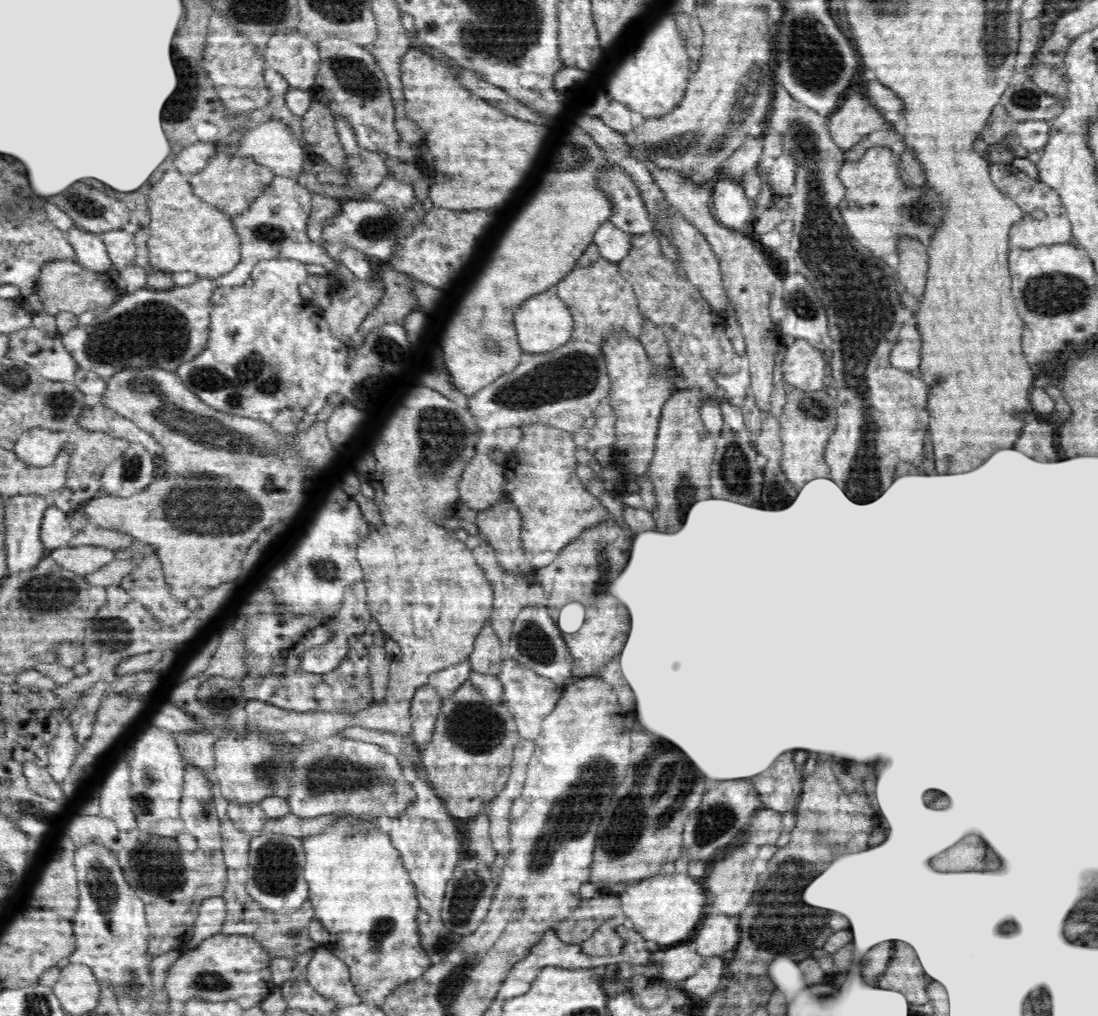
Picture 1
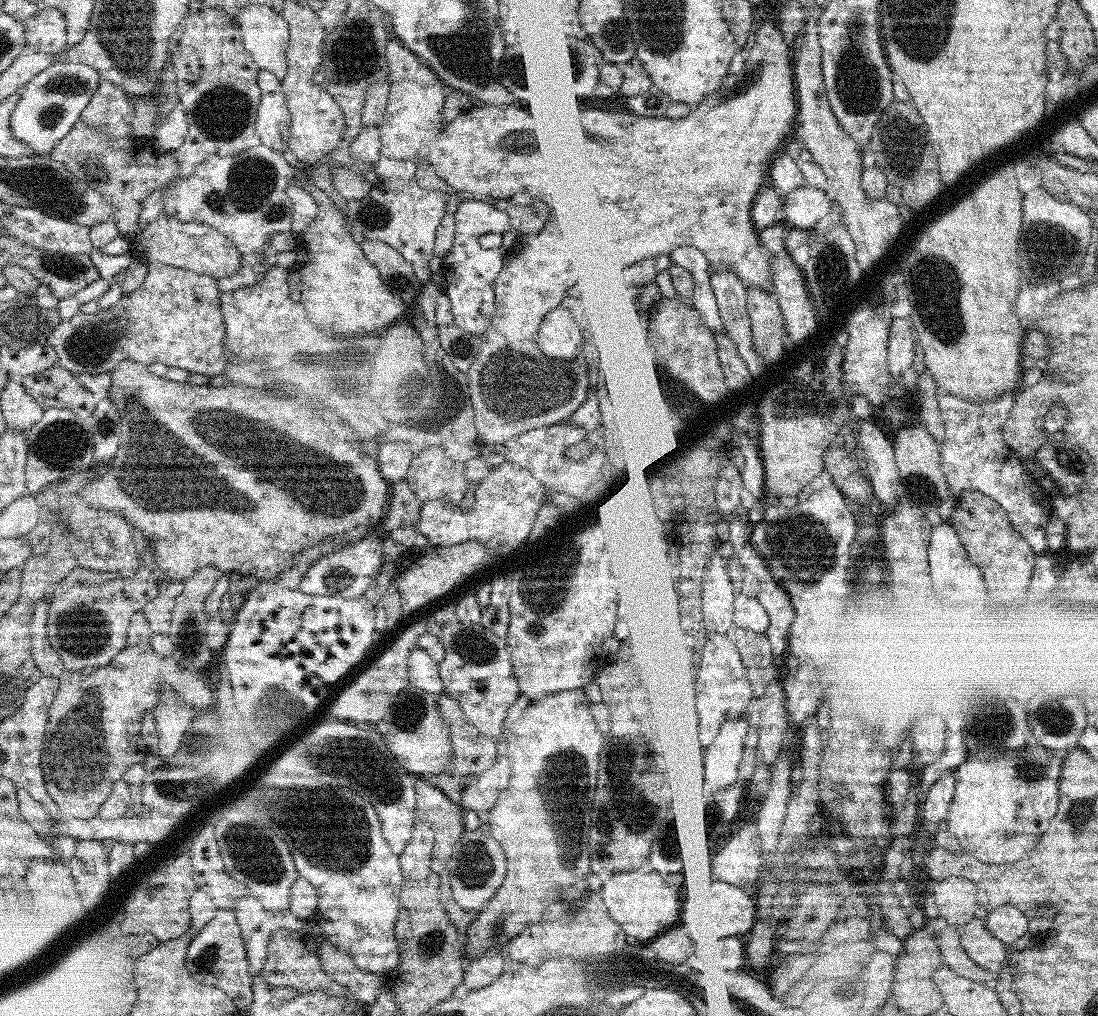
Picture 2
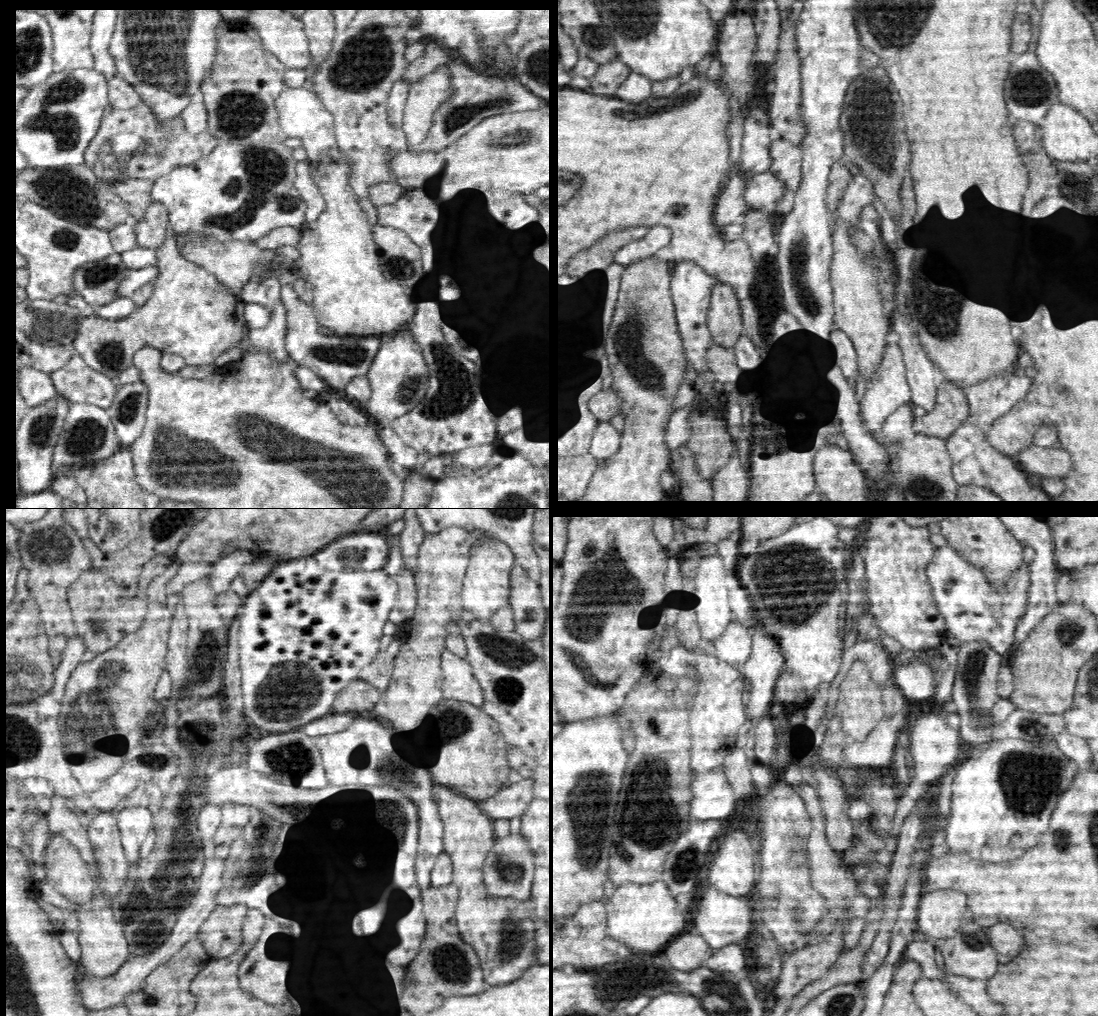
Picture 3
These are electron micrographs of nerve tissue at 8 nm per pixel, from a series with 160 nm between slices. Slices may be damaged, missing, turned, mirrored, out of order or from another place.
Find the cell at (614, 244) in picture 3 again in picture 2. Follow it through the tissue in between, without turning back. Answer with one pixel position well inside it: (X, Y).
(640, 274)

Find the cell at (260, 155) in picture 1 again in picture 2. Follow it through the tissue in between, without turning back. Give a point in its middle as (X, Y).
(274, 113)

